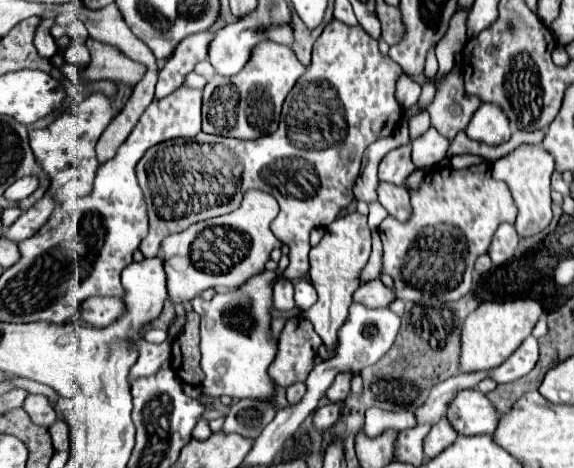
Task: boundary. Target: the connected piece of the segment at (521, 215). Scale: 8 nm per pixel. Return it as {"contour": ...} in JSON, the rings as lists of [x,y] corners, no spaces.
{"contour":[[[522,144],[514,152],[496,160],[496,170],[492,164],[492,178],[508,184],[512,198],[518,206],[516,232],[520,238],[530,238],[540,234],[552,222],[552,198],[550,198],[550,176],[554,172],[554,158],[542,148],[534,144]]]}

